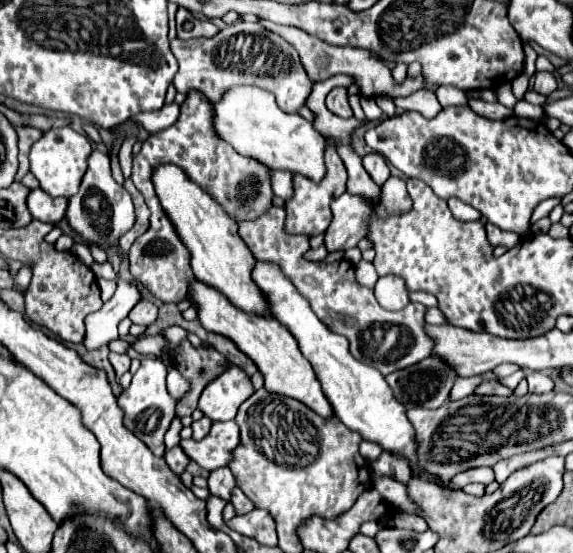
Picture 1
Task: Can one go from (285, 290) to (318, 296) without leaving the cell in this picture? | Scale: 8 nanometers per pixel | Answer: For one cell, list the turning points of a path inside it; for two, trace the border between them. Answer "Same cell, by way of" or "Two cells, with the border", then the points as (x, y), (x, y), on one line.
Two cells, with the border (256, 260), (270, 261), (279, 265), (283, 273), (295, 284), (299, 293), (309, 300), (313, 313), (333, 333), (347, 338), (351, 355), (362, 363)

